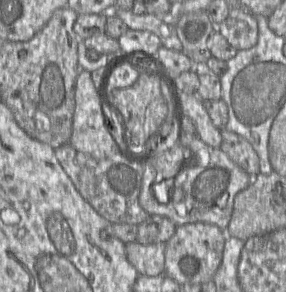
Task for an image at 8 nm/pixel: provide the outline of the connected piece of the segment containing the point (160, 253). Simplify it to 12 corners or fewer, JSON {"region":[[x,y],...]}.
{"region":[[127,243],[139,275],[165,274],[166,243]]}

